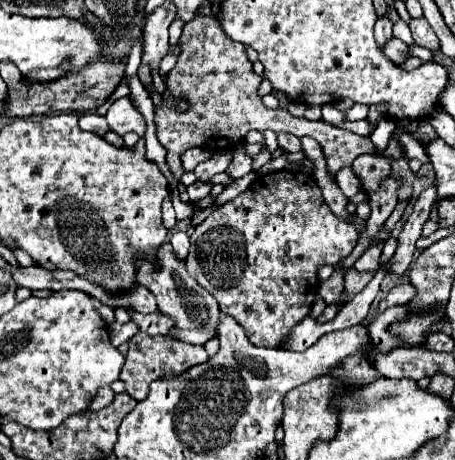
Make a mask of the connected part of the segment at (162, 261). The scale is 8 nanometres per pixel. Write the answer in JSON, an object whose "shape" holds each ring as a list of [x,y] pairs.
{"shape":[[[169,243],[161,245],[161,251],[157,251],[157,261],[161,265],[159,271],[155,271],[149,263],[141,263],[141,271],[137,271],[137,281],[155,295],[159,311],[169,315],[179,329],[205,329],[217,333],[221,321],[221,309],[217,307],[217,301],[197,285],[197,281],[185,271],[183,263],[177,263],[177,257],[173,255]]]}

